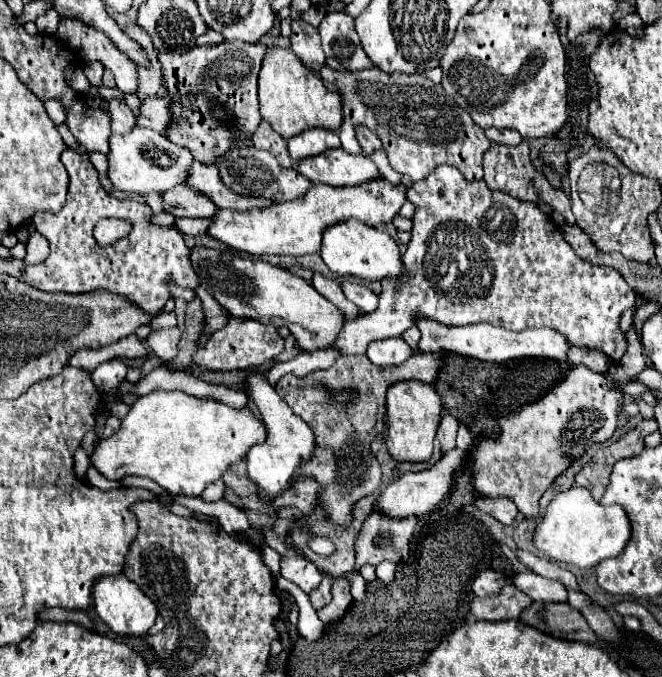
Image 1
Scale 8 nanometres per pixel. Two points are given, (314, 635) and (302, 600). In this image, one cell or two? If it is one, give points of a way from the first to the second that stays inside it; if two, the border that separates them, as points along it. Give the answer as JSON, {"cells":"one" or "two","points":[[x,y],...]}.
{"cells":"one","points":[[305,618]]}

